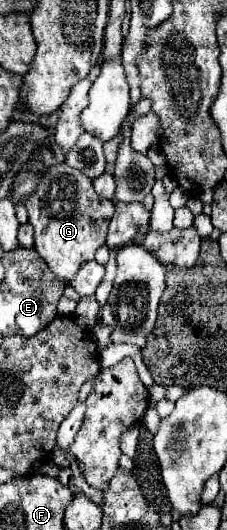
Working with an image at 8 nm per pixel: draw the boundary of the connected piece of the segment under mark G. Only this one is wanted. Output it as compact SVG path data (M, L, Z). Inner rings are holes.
M61 163L47 169L37 191L25 199L25 207L29 211L29 223L35 227L35 251L57 275L57 279L71 285L77 267L93 261L95 251L105 245L107 225L115 213L115 205L99 197L93 189L93 181L79 169Z

